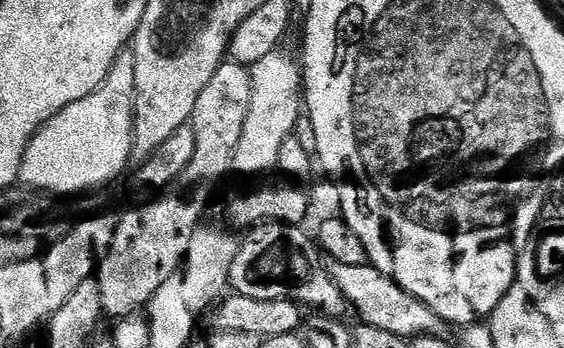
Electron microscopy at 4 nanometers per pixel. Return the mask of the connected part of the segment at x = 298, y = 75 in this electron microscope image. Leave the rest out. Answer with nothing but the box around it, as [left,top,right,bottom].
[232,50,303,174]

